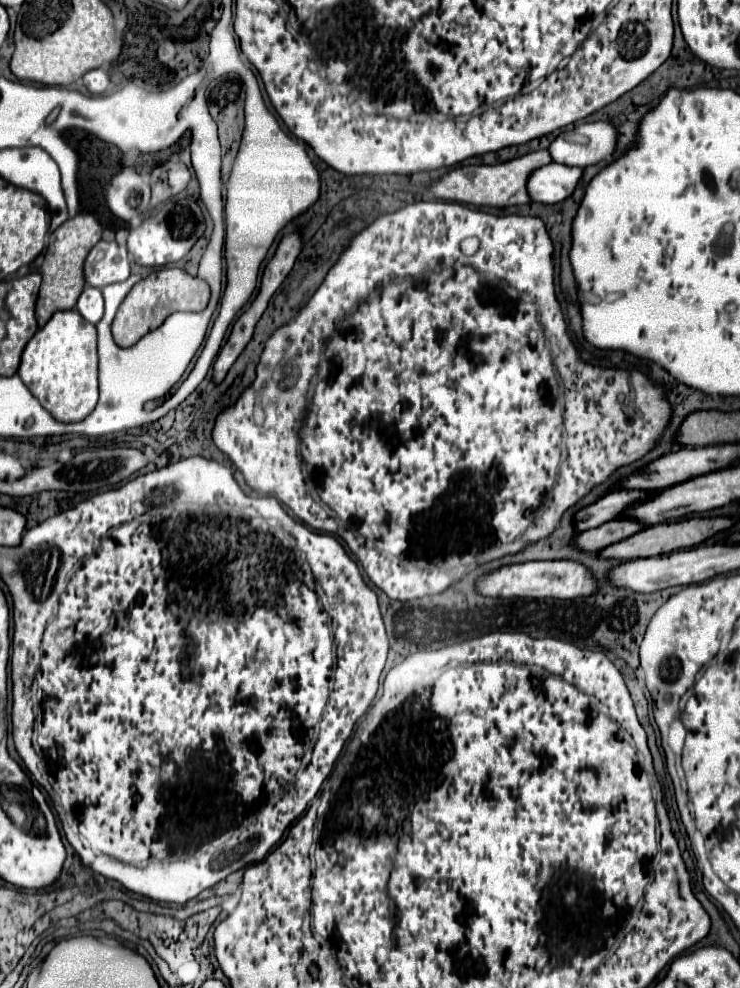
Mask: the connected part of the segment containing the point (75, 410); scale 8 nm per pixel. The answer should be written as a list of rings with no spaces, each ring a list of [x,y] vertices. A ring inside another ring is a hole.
[[[77,309],[57,311],[27,343],[17,373],[57,421],[73,423],[85,419],[99,399],[95,325],[87,323]]]

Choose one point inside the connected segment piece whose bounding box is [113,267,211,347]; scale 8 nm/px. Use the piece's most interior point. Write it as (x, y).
(151, 301)

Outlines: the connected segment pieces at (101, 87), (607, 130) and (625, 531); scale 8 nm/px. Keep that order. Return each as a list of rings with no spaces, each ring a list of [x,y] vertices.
[[[93,69],[93,71],[85,73],[83,83],[85,83],[85,87],[89,89],[89,93],[93,93],[93,95],[105,93],[105,91],[109,89],[109,85],[111,85],[109,75],[107,75],[105,69]]]
[[[607,121],[583,123],[573,131],[561,133],[549,147],[555,163],[589,167],[605,161],[617,147],[617,129]]]
[[[621,517],[615,521],[607,521],[601,527],[579,533],[575,537],[575,547],[583,549],[583,551],[601,551],[601,549],[605,549],[613,543],[619,543],[643,529],[647,529],[645,523],[631,521],[629,517]]]

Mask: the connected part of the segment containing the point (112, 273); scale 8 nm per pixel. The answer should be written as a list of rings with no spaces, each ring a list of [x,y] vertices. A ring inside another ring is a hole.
[[[99,241],[87,255],[85,277],[87,283],[97,289],[125,281],[129,277],[127,247],[121,247],[115,241]]]

